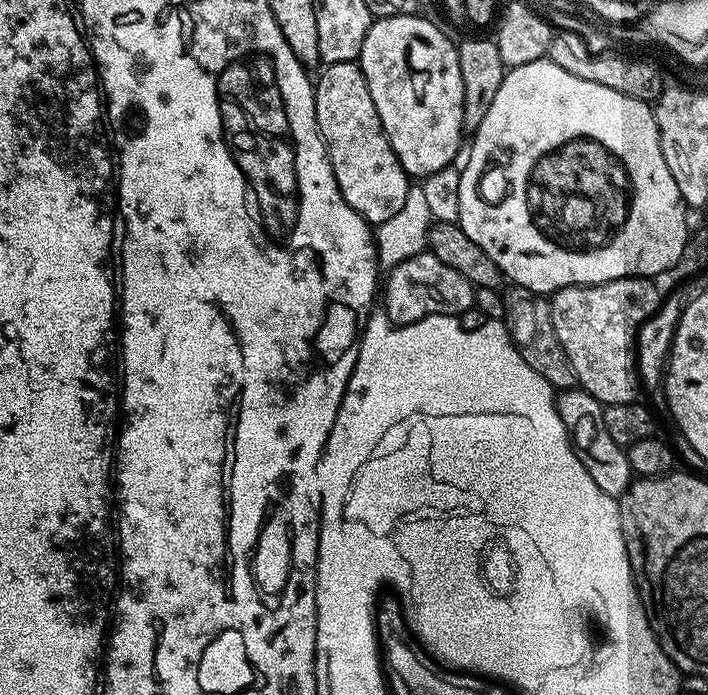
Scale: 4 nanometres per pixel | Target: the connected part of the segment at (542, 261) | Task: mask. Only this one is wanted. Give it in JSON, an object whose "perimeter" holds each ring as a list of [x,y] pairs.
{"perimeter":[[[547,58],[535,60],[526,66],[505,71],[502,86],[498,86],[498,94],[494,94],[494,103],[471,140],[472,149],[468,152],[460,185],[456,188],[456,204],[460,207],[458,223],[466,238],[482,246],[482,250],[494,258],[501,273],[507,279],[508,276],[512,279],[513,285],[551,294],[575,284],[601,284],[627,276],[655,278],[659,272],[677,264],[686,250],[689,243],[688,224],[684,221],[686,205],[680,197],[678,182],[674,182],[674,174],[670,174],[670,166],[666,166],[666,158],[660,149],[656,113],[645,101],[618,94],[618,90],[610,90],[610,86],[598,86],[598,82],[586,82],[586,78],[574,78],[574,74],[566,74],[562,66],[554,66],[554,62]]]}

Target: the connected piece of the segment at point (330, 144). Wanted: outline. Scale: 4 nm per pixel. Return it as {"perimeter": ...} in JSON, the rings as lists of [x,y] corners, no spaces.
{"perimeter":[[[359,63],[330,64],[323,69],[320,81],[315,81],[316,121],[320,127],[320,137],[328,148],[328,161],[334,170],[334,178],[350,207],[369,225],[375,226],[386,222],[393,214],[402,210],[402,202],[406,202],[406,194],[410,187],[410,177],[398,162],[394,150],[384,133],[382,122],[378,118],[378,110],[374,106],[374,98],[370,98],[370,90],[366,86],[366,78],[362,74]]]}

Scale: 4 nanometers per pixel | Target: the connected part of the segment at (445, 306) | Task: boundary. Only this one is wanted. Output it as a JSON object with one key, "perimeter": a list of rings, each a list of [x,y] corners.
{"perimeter":[[[430,251],[420,252],[403,260],[401,264],[391,265],[388,281],[382,284],[382,300],[384,296],[383,315],[387,316],[393,324],[413,324],[427,316],[454,316],[459,317],[463,312],[470,311],[477,303],[477,289],[458,270],[450,270],[446,262],[438,262],[438,258]]]}

